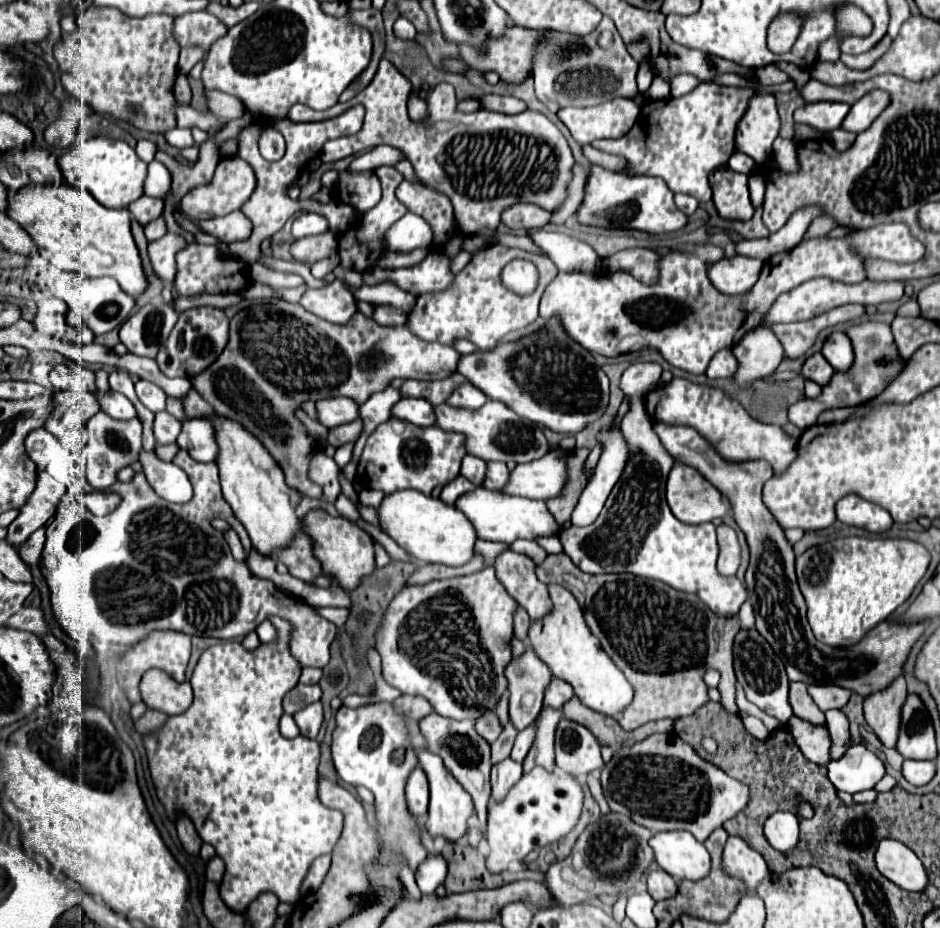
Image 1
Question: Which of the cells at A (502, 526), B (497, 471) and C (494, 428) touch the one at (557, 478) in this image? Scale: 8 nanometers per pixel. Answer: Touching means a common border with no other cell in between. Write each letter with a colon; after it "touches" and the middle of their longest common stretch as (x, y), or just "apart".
A: touches (523, 496)
B: touches (507, 481)
C: touches (535, 459)

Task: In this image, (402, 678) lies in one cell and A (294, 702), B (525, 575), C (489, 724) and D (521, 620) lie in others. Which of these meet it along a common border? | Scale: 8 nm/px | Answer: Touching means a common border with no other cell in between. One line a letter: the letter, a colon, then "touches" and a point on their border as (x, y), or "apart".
A: apart
B: touches (503, 585)
C: touches (483, 714)
D: touches (512, 619)

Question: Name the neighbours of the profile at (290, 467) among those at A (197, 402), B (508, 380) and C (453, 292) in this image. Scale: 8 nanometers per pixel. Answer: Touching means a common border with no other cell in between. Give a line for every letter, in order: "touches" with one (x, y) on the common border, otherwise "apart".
A: touches (204, 399)
B: touches (458, 362)
C: touches (423, 339)

